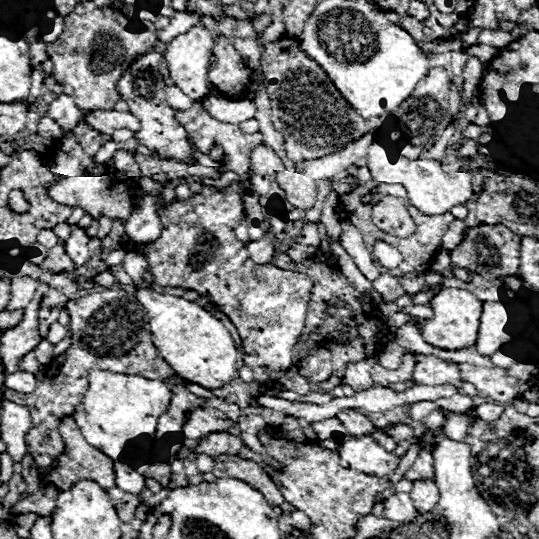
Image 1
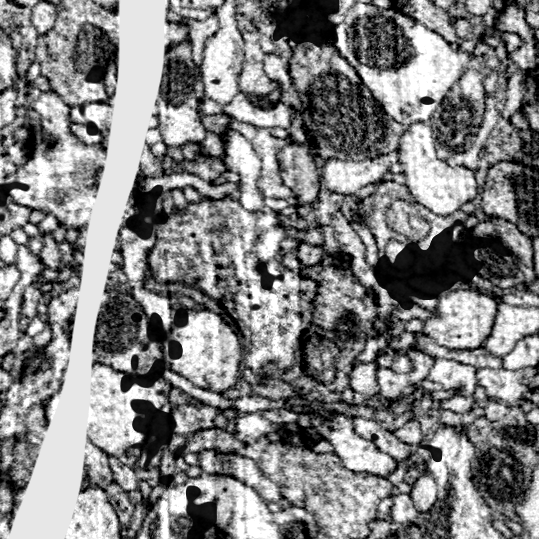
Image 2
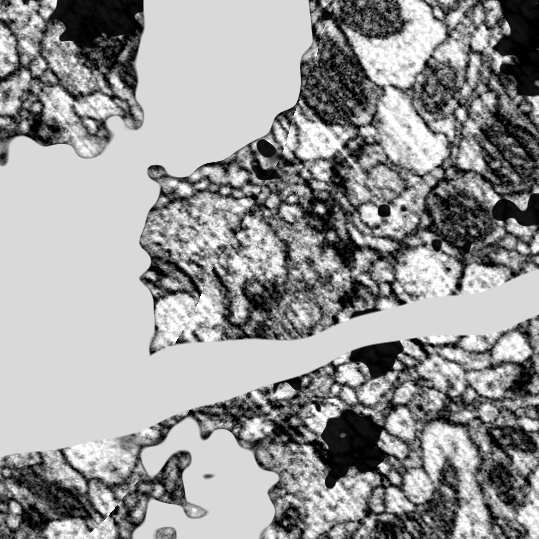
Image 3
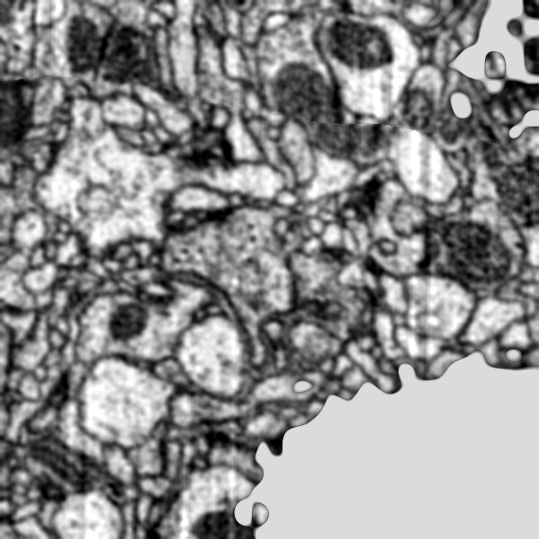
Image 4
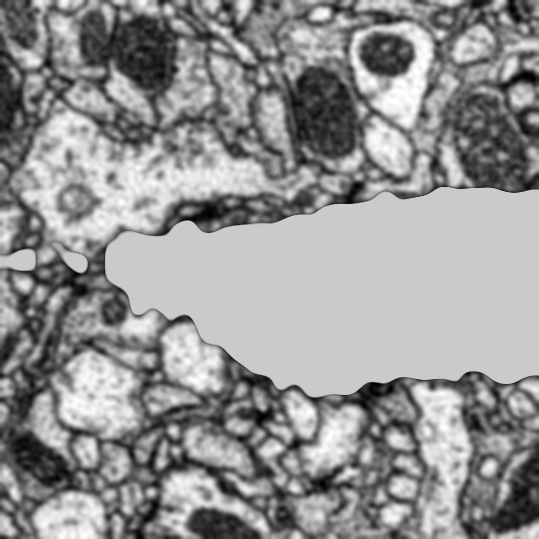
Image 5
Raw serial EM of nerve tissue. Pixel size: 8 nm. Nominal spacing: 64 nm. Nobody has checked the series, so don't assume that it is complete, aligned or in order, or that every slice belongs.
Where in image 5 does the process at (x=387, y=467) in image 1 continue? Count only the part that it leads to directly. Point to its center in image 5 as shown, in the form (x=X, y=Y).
(x=301, y=410)

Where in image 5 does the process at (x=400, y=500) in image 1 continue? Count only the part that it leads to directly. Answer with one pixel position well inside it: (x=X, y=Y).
(x=395, y=513)

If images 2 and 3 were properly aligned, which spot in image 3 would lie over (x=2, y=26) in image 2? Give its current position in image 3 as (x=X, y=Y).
(x=11, y=18)

